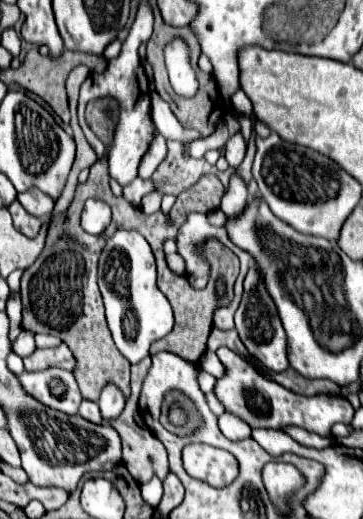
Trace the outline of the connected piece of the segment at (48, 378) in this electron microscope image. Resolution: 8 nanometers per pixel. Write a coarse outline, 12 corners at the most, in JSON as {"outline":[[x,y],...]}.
{"outline":[[23,372],[23,390],[75,416],[81,394],[73,372]]}

